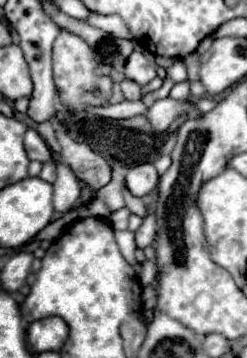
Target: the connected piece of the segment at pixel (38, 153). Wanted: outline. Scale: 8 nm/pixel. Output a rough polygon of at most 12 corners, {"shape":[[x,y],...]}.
{"shape":[[35,130],[23,144],[29,160],[53,160],[49,146]]}

